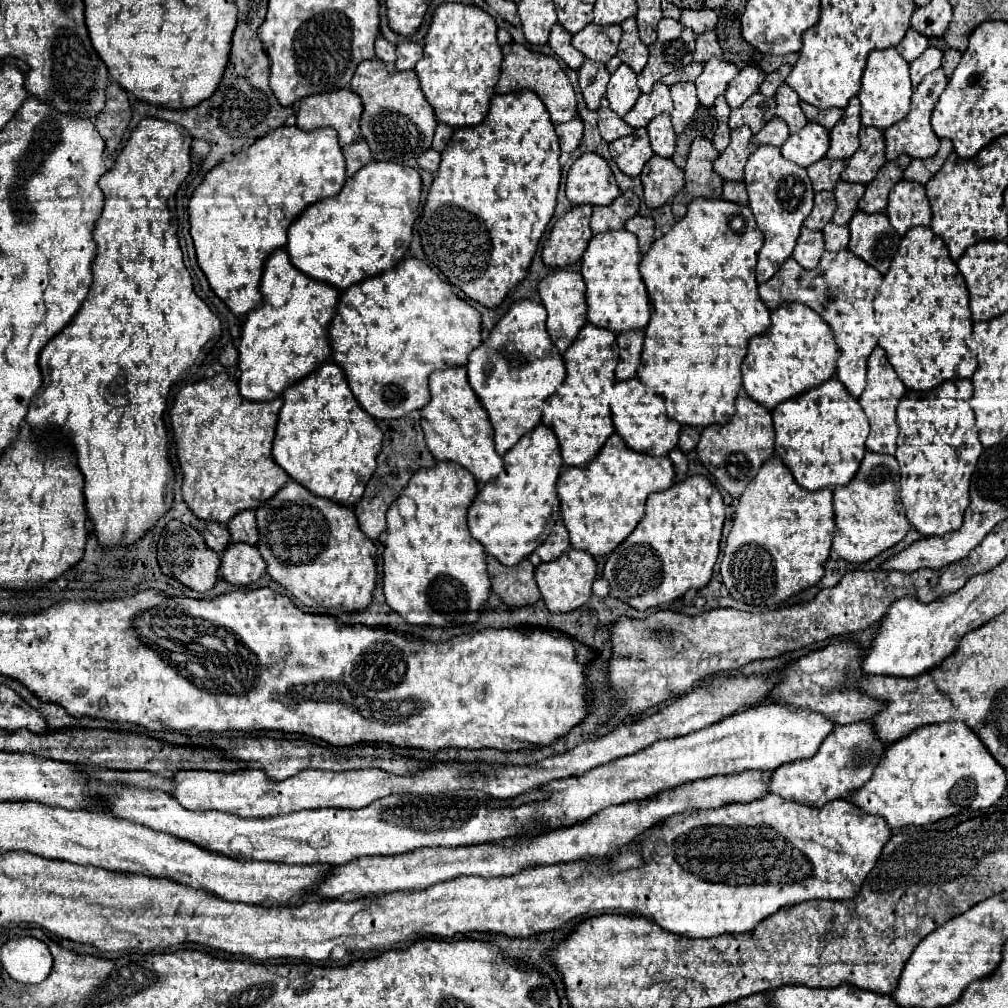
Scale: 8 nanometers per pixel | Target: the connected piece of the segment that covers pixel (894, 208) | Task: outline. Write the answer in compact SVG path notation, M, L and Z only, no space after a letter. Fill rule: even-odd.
M905 179L899 181L889 191L889 205L885 213L893 229L901 235L905 235L911 227L929 225L931 207L925 197L925 187L919 183L909 183Z

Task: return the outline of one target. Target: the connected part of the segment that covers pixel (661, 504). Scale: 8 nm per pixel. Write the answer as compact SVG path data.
M691 475L665 491L651 493L645 517L603 565L603 577L609 581L609 595L645 611L675 601L691 587L705 587L719 555L723 523L723 497L703 475Z

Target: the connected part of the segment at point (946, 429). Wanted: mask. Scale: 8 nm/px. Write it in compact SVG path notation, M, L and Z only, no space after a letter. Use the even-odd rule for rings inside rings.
M951 379L951 381L943 381L941 385L925 393L907 391L897 405L899 439L897 439L895 459L899 461L899 469L901 469L899 495L901 495L909 523L925 537L945 535L949 531L959 529L963 521L963 513L969 505L971 475L983 451L983 445L979 441L979 431L975 427L975 415L969 405L971 393L973 393L973 387L969 379Z

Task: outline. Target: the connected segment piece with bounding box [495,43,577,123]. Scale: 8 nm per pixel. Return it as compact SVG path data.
M509 43L509 45L503 45L501 49L503 49L503 63L501 63L501 77L495 85L495 93L511 93L519 89L529 89L529 91L535 91L539 99L545 103L553 123L565 123L577 117L575 91L569 83L569 77L563 73L555 57L533 53L531 49L519 43Z

